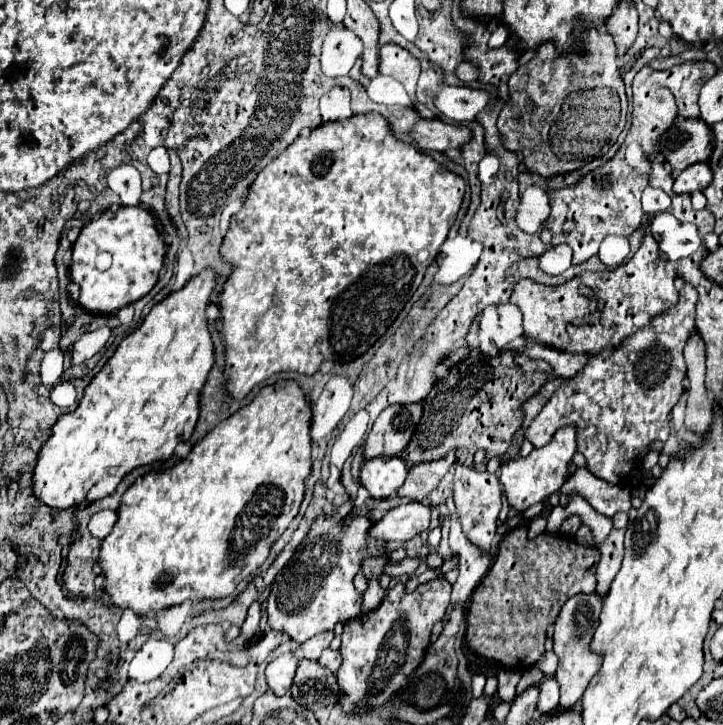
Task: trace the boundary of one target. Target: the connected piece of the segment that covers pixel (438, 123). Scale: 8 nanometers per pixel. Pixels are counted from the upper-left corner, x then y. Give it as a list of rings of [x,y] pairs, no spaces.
[[[435,118],[415,122],[415,130],[411,130],[411,136],[421,150],[445,152],[449,148],[461,148],[465,142],[469,142],[471,130],[463,124],[451,124]]]

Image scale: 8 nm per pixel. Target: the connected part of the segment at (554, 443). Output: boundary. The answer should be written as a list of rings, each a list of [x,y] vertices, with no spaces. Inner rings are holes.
[[[565,426],[553,436],[553,440],[547,446],[533,450],[527,458],[509,460],[507,464],[501,466],[499,478],[503,484],[503,492],[509,500],[511,514],[519,514],[519,512],[527,510],[529,506],[545,500],[547,496],[551,496],[553,492],[557,492],[565,484],[565,476],[569,476],[573,472],[573,468],[569,468],[569,462],[571,462],[573,454],[577,452],[575,434],[577,432],[573,426]]]

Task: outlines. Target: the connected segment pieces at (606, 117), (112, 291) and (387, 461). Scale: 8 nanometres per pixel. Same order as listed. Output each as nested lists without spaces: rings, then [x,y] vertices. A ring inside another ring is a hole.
[[[591,28],[585,32],[585,58],[581,54],[557,56],[555,46],[551,42],[541,44],[527,60],[521,64],[517,72],[509,78],[509,100],[505,102],[497,128],[501,142],[507,150],[523,156],[523,166],[531,174],[539,174],[543,178],[553,178],[557,174],[567,174],[583,168],[593,158],[601,158],[607,150],[617,142],[621,130],[625,128],[627,116],[627,96],[625,86],[617,68],[617,54],[611,36],[601,28]],[[591,88],[609,88],[613,92],[579,92]]]
[[[141,206],[105,210],[97,220],[83,226],[73,244],[69,274],[79,284],[79,304],[93,314],[111,314],[143,298],[157,282],[165,258],[165,242],[155,228],[155,218]]]
[[[373,458],[361,468],[361,484],[377,500],[397,494],[407,478],[407,466],[403,458]]]

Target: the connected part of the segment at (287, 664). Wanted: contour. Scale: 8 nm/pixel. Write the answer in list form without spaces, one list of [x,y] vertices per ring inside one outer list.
[[[281,654],[273,662],[269,662],[265,674],[267,674],[269,690],[273,690],[275,696],[283,696],[291,688],[297,666],[299,666],[299,658],[295,654]]]

